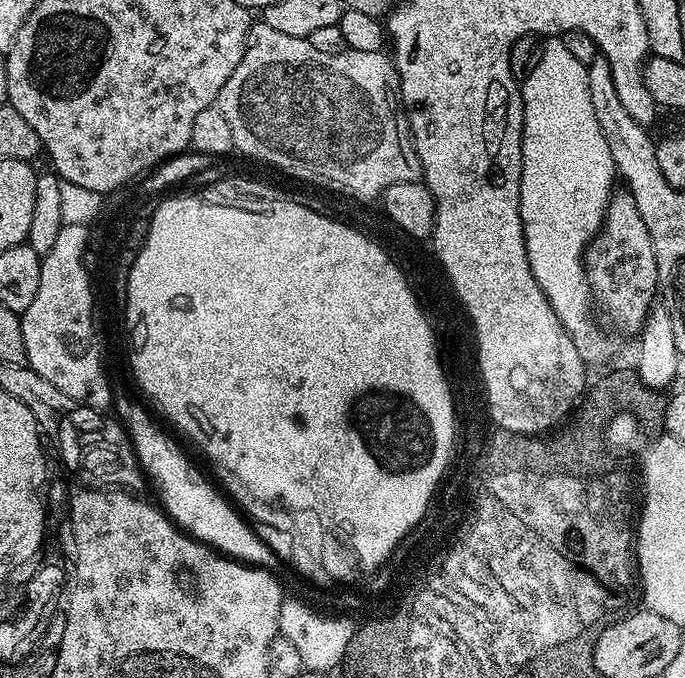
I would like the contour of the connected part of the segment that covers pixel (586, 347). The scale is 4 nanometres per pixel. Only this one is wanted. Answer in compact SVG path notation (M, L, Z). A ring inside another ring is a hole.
M552 38L544 44L538 66L534 67L530 75L522 80L522 95L524 97L524 141L522 142L522 170L521 170L521 196L520 210L521 220L524 223L525 230L525 248L526 254L529 256L530 270L537 280L538 286L545 292L546 298L550 302L550 306L557 312L558 318L561 320L562 326L569 332L570 338L578 348L578 352L585 364L593 366L600 364L612 352L612 340L592 321L592 308L594 312L593 291L589 287L588 276L585 272L584 255L585 248L595 238L596 233L604 224L604 216L607 214L607 208L612 201L614 185L617 183L618 173L614 158L610 158L610 146L606 146L606 137L602 134L602 126L598 126L598 118L594 115L594 105L590 102L590 82L588 81L588 65L578 62L578 58L574 58L574 54L570 54L570 50L566 50L563 39Z

